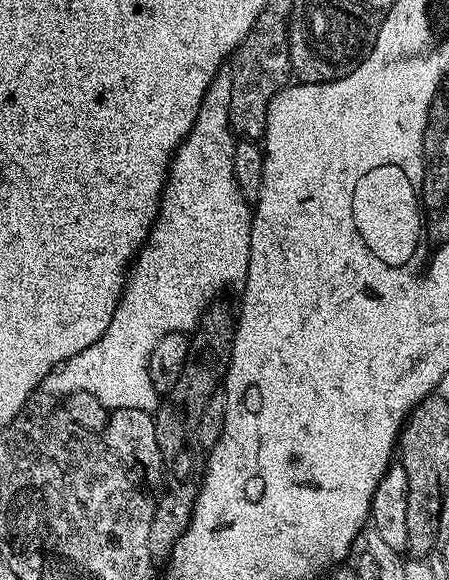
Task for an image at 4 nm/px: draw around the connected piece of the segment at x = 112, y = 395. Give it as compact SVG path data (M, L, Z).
M219 75L214 78L214 81L204 95L202 106L196 115L196 123L192 127L192 131L183 139L182 146L174 152L174 157L170 161L170 172L166 175L166 186L162 188L162 200L158 202L158 217L154 221L154 226L150 229L150 236L146 238L145 245L138 250L138 255L134 258L128 270L126 284L122 291L122 299L112 315L112 323L108 323L108 331L104 331L104 335L100 335L100 339L96 339L96 343L92 343L92 347L84 347L84 351L80 351L80 355L72 355L72 359L68 359L63 365L57 365L52 372L46 375L40 386L41 392L46 393L49 397L65 399L76 391L88 391L92 395L96 395L101 401L106 402L106 408L110 411L115 409L139 409L145 413L154 413L157 410L160 393L159 390L155 389L148 371L148 359L152 355L156 343L160 343L160 339L164 339L164 335L169 333L189 334L194 326L197 325L198 320L202 317L202 312L208 308L211 301L215 300L219 295L225 294L222 292L229 285L236 284L235 286L237 286L246 280L246 272L250 262L252 205L251 202L247 201L236 183L233 167L235 144L236 134L230 128L230 78L226 75Z

